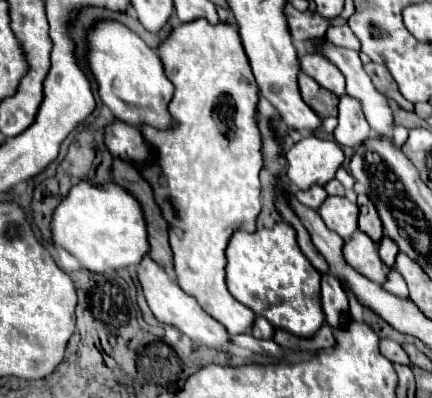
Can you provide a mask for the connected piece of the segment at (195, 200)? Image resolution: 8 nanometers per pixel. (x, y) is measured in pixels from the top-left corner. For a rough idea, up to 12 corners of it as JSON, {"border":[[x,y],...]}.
{"border":[[233,23],[159,45],[171,131],[141,129],[179,287],[231,335],[255,231],[259,89]]}

